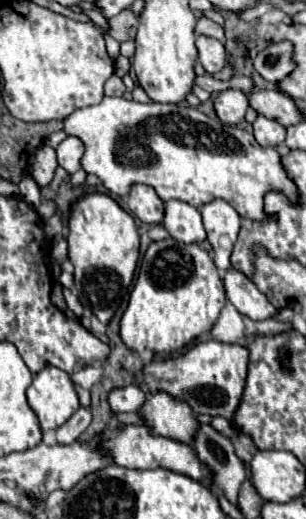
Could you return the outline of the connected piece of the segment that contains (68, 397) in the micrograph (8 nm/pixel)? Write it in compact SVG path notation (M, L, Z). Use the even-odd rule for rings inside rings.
M47 367L35 375L27 389L27 399L37 413L43 431L57 429L79 409L71 377L57 367Z

